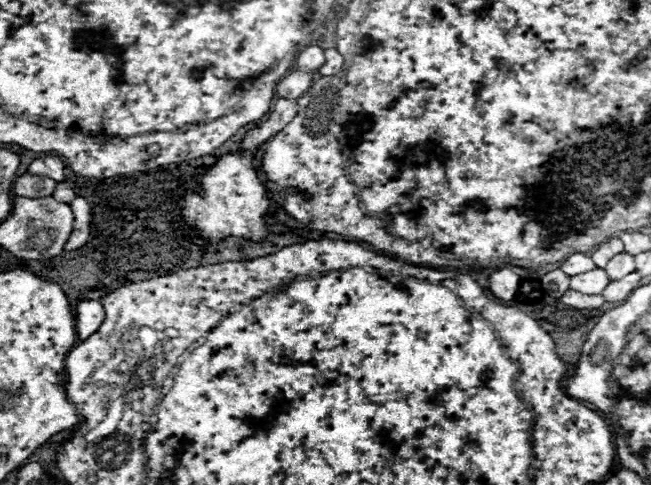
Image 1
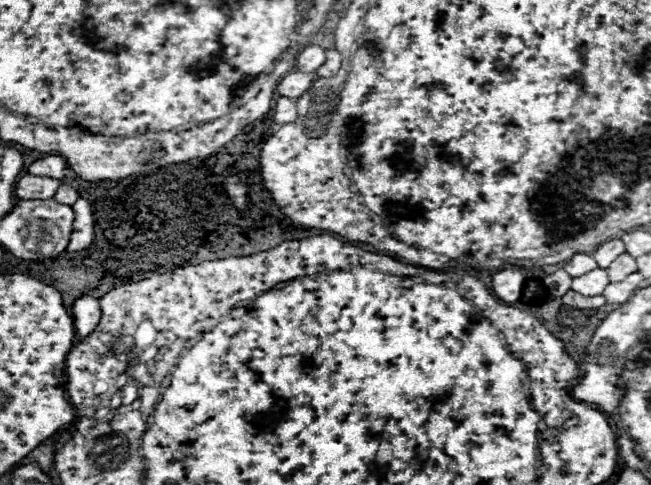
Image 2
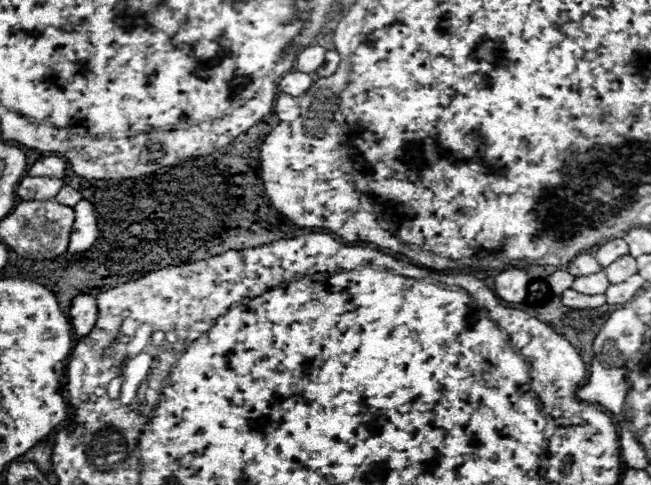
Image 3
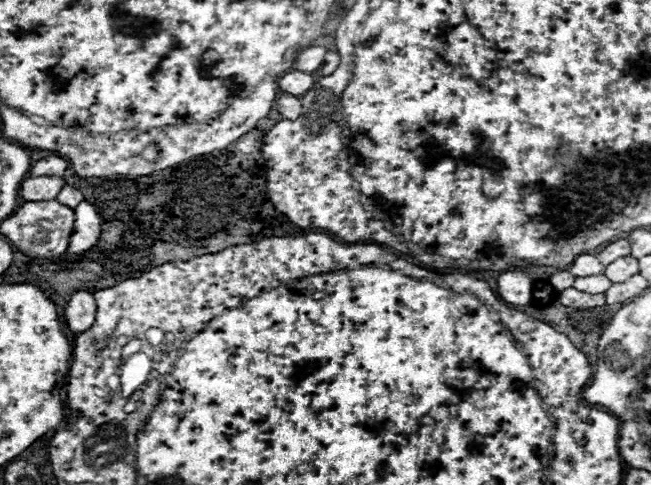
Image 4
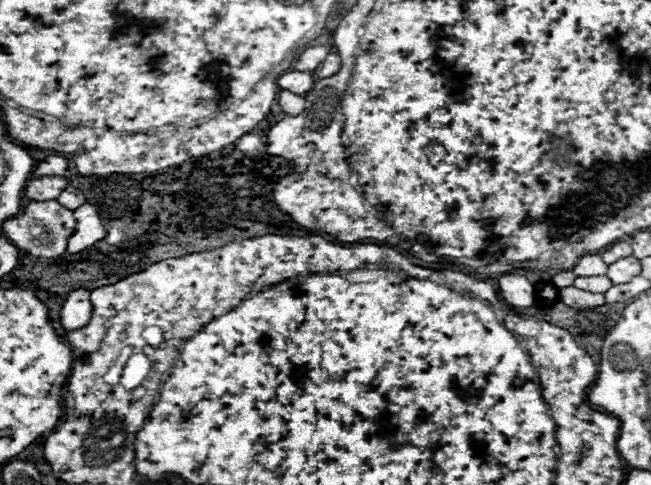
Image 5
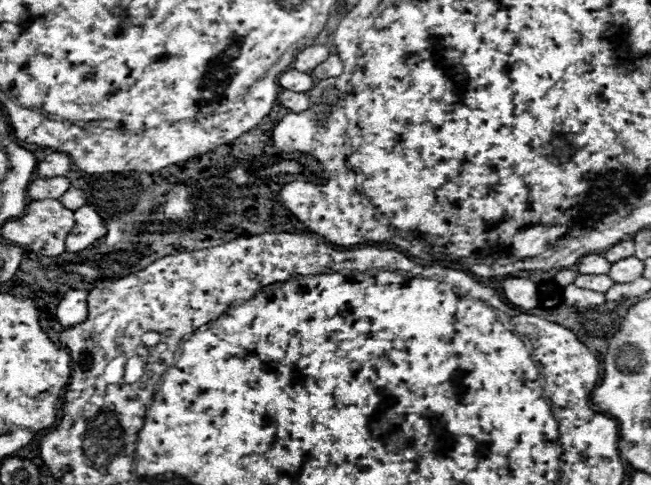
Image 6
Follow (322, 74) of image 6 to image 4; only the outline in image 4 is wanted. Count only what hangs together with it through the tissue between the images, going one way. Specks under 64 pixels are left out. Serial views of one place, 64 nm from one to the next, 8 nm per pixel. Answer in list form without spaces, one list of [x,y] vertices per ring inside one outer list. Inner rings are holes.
[[[326,52],[324,64],[316,70],[316,74],[318,76],[328,76],[328,74],[332,74],[338,68],[338,64],[340,64],[340,56],[336,52]]]

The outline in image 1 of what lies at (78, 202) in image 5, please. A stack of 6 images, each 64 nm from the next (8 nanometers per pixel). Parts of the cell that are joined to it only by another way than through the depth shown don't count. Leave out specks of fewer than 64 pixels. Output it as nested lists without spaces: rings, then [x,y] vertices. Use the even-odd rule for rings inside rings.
[[[58,182],[52,196],[54,196],[54,200],[60,200],[60,202],[64,202],[64,204],[70,204],[70,202],[76,198],[74,190],[72,190],[66,182]]]

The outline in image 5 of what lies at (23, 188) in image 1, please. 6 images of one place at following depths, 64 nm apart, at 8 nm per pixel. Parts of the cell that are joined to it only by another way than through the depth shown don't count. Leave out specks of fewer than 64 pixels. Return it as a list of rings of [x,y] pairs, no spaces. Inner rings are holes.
[[[42,176],[42,178],[32,178],[28,180],[24,188],[24,196],[28,200],[54,200],[60,196],[60,192],[68,186],[68,180],[62,176]]]

